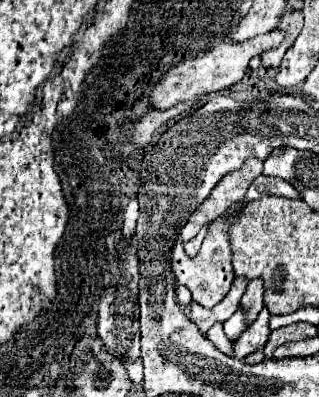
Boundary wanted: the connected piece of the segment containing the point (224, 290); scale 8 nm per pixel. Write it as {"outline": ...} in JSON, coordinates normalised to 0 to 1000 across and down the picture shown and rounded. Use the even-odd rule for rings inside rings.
{"outline":[[[734,539],[727,549],[677,549],[677,559],[658,569],[658,584],[621,635],[621,645],[596,650],[577,640],[571,630],[571,605],[552,605],[545,620],[539,620],[539,690],[552,690],[552,710],[558,715],[577,715],[596,741],[602,741],[602,756],[621,761],[627,771],[639,776],[665,776],[677,771],[721,730],[727,720],[727,705],[734,705],[734,685],[727,685],[727,665],[721,665],[721,650],[727,650],[727,625],[721,625],[721,610],[715,610],[715,569],[721,559],[740,549],[746,539]]]}

